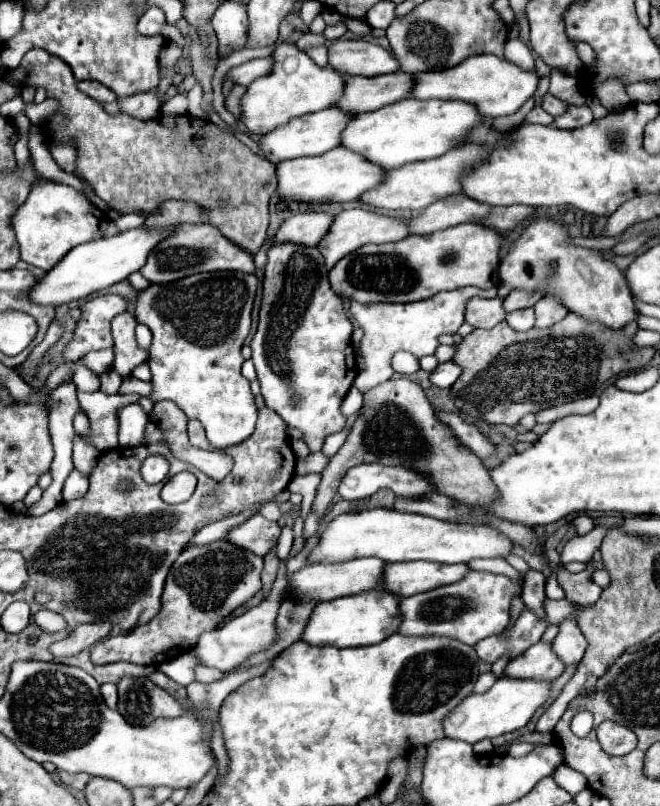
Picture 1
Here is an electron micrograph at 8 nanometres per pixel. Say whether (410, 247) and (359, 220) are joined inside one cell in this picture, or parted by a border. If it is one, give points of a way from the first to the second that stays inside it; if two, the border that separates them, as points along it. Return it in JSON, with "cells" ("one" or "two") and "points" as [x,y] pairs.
{"cells":"two","points":[[328,270],[331,270],[341,258],[352,254],[357,248],[361,248],[365,244],[396,242],[407,238],[412,233]]}

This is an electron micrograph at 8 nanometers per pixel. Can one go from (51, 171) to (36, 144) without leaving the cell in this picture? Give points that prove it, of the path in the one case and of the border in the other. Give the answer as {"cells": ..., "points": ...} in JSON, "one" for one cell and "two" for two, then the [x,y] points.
{"cells":"one","points":[[42,158]]}

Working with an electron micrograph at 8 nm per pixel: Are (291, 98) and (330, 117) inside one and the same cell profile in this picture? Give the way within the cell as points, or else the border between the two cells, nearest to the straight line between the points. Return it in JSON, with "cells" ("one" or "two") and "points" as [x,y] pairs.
{"cells":"two","points":[[262,135],[268,134],[278,129],[278,127],[288,125],[293,118],[312,114],[335,105]]}

